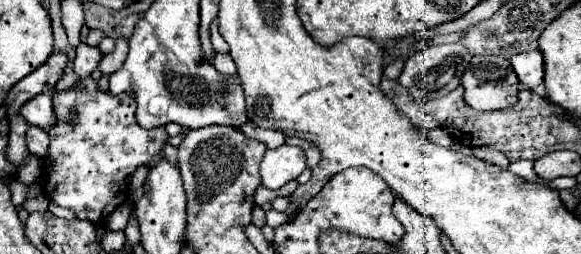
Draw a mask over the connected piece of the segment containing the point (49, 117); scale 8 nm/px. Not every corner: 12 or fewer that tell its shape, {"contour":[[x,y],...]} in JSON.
{"contour":[[39,94],[21,108],[37,128],[55,124],[51,94]]}

